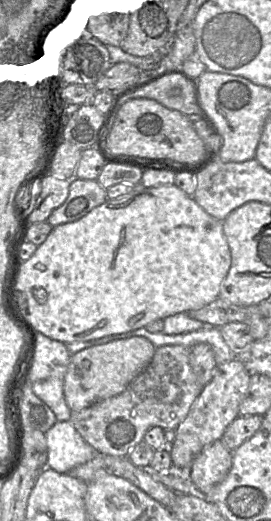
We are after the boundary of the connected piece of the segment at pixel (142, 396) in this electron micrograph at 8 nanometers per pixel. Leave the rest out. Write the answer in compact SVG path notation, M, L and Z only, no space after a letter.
M182 345L157 347L148 366L120 394L100 400L93 405L73 412L70 422L82 438L101 455L128 456L132 448L144 439L145 433L154 426L176 430L184 420L192 404L202 391L189 363L189 350Z

